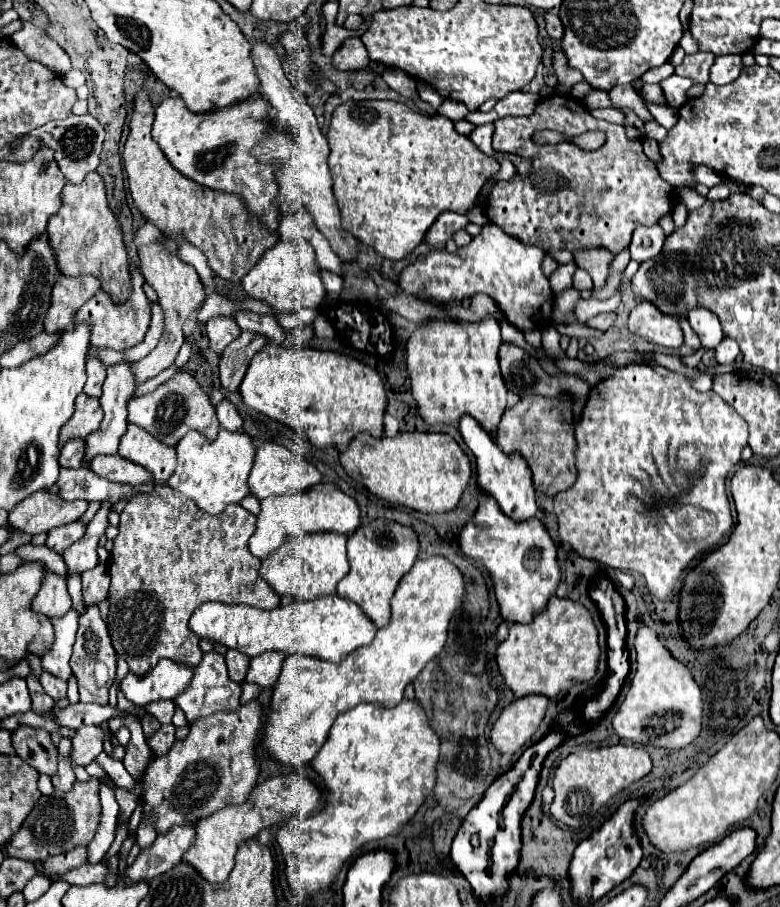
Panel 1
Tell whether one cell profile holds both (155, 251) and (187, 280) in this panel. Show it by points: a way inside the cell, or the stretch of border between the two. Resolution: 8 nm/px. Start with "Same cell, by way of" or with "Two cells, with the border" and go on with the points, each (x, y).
Same cell, by way of (162, 270), (190, 277)

